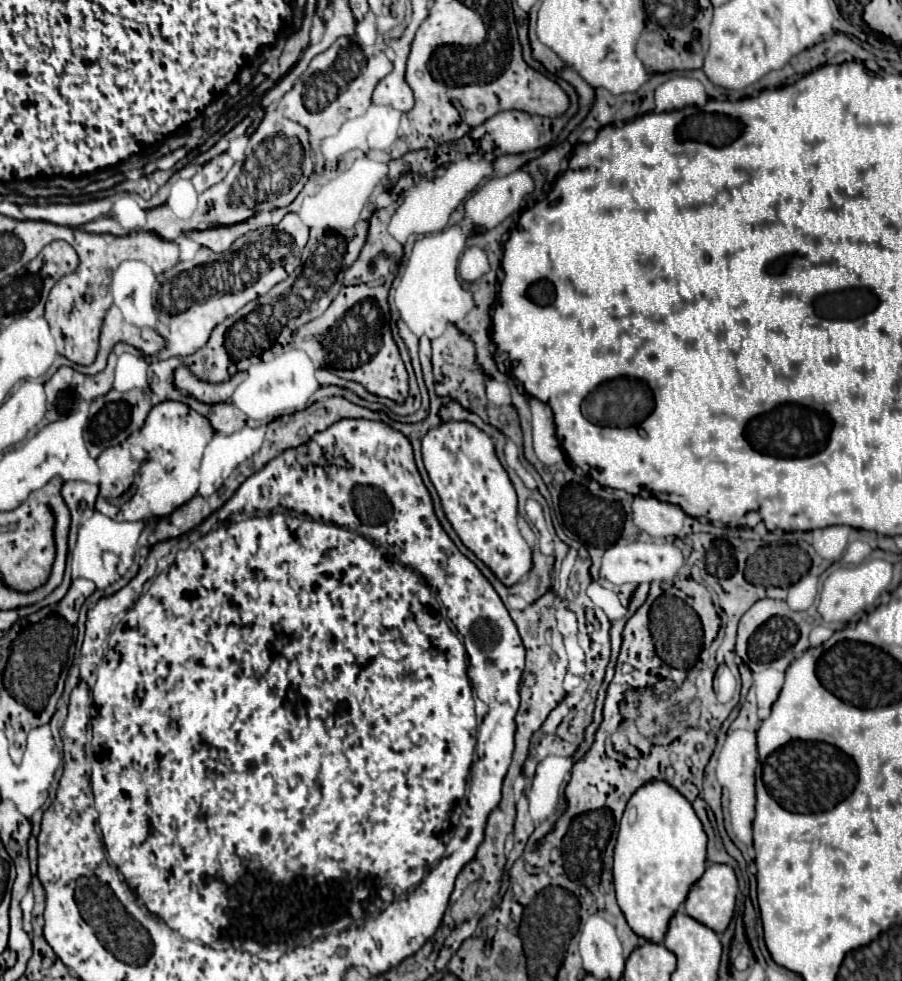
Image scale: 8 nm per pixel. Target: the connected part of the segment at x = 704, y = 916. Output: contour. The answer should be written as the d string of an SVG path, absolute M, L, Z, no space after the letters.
M707 864L705 874L687 894L685 912L711 930L723 932L733 918L735 896L737 878L733 868L727 864Z

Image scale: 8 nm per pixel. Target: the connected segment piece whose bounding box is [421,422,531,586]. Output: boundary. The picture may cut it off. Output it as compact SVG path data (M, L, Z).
M445 422L423 436L423 462L441 498L443 512L461 542L483 560L495 576L511 586L531 568L531 548L517 530L517 494L495 456L493 440L467 422Z

